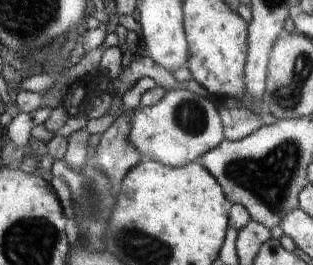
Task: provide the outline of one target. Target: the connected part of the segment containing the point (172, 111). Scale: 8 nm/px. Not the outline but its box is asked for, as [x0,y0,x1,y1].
[131,88,224,168]

